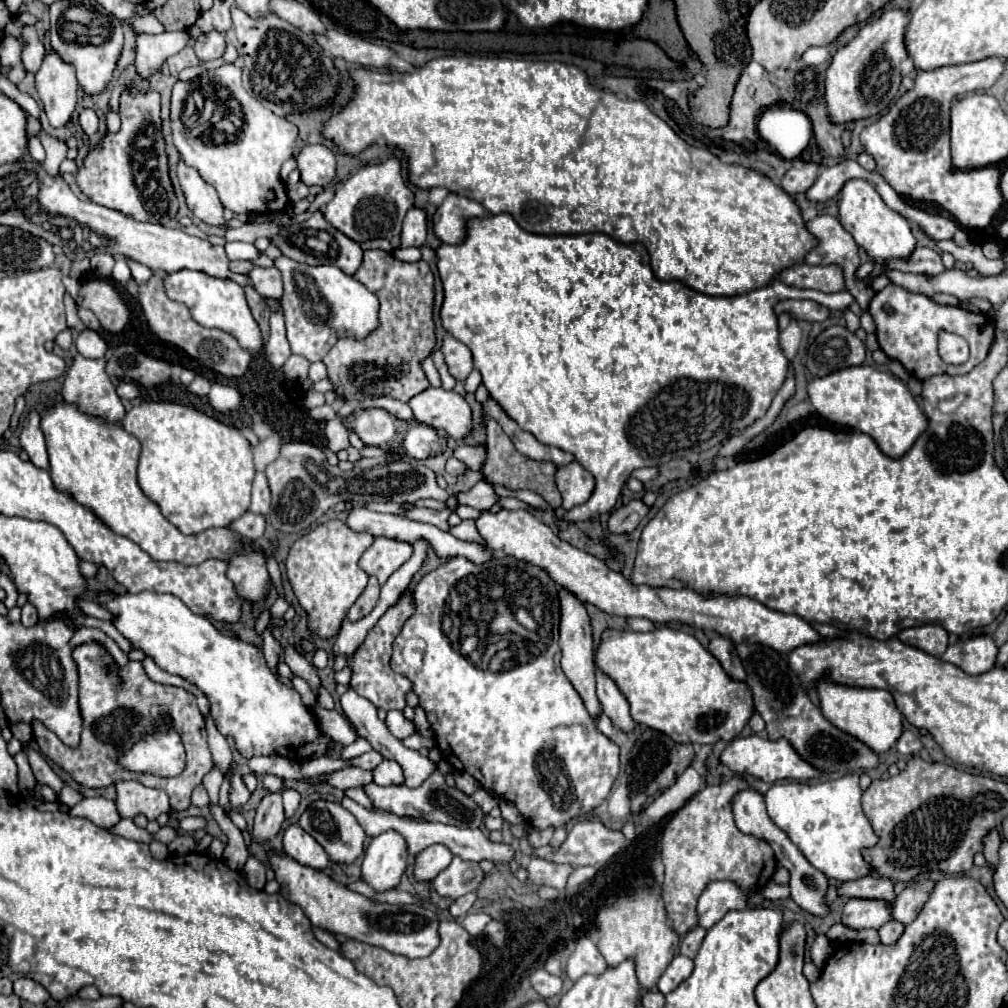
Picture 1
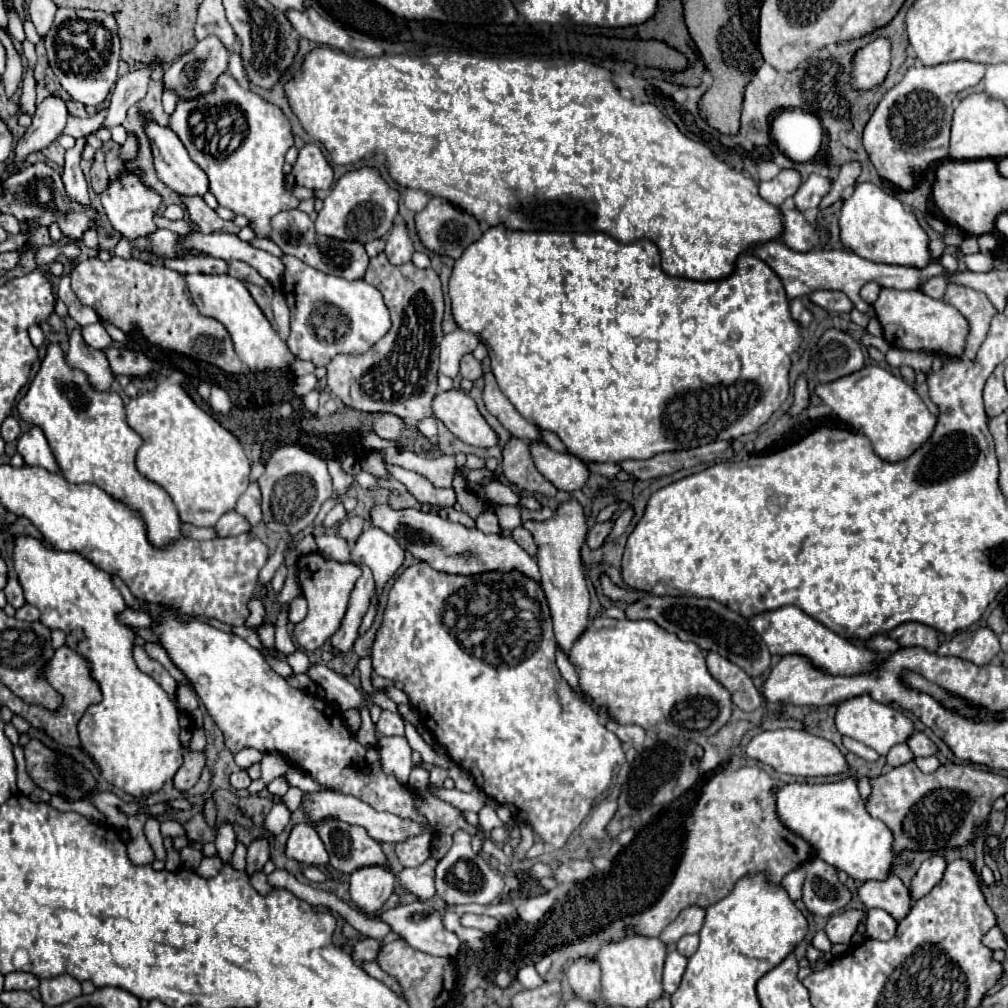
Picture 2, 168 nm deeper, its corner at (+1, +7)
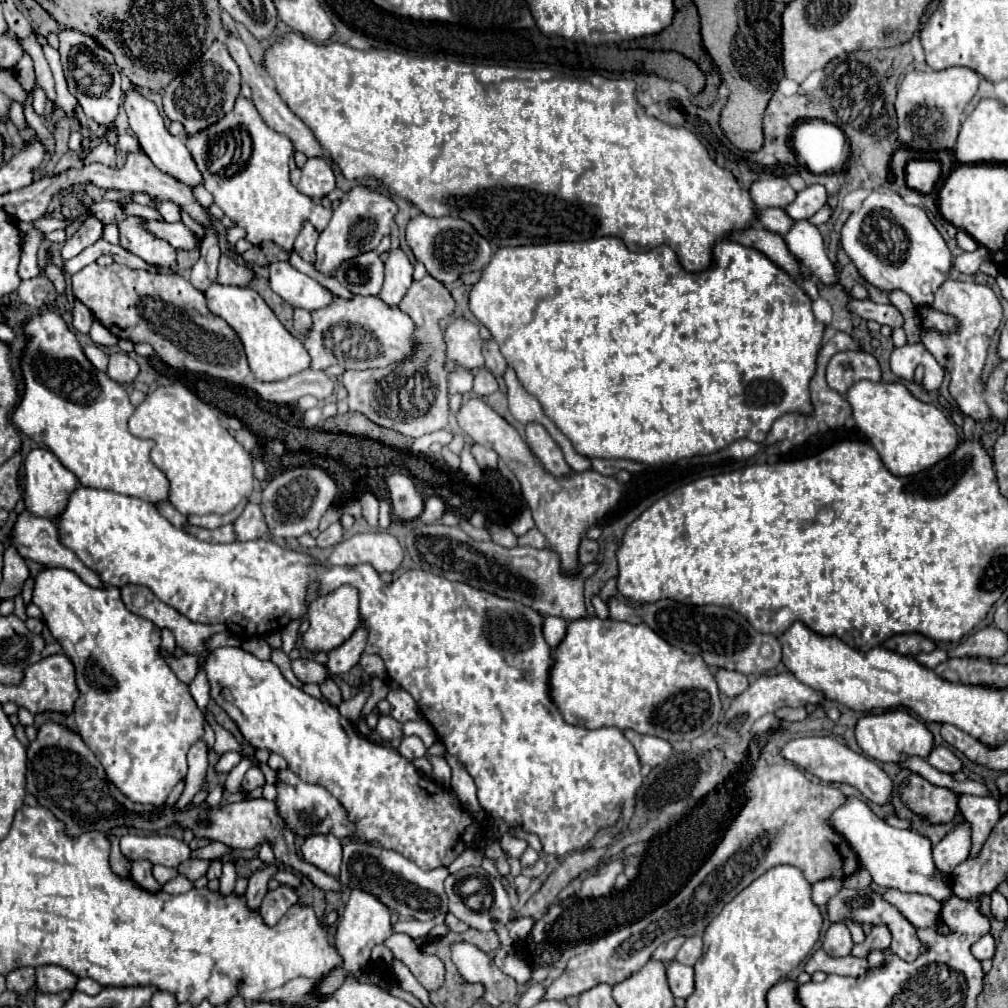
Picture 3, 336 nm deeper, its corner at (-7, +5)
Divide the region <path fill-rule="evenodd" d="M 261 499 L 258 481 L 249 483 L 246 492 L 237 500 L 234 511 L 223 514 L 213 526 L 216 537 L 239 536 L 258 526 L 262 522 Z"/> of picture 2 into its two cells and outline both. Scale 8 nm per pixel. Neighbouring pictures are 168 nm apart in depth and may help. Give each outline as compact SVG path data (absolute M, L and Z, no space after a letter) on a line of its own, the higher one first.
M258 481L251 482L246 492L237 500L234 512L245 518L252 527L258 526L262 522L261 499Z
M229 511L219 518L213 529L215 529L216 537L224 538L250 532L252 526L237 512Z

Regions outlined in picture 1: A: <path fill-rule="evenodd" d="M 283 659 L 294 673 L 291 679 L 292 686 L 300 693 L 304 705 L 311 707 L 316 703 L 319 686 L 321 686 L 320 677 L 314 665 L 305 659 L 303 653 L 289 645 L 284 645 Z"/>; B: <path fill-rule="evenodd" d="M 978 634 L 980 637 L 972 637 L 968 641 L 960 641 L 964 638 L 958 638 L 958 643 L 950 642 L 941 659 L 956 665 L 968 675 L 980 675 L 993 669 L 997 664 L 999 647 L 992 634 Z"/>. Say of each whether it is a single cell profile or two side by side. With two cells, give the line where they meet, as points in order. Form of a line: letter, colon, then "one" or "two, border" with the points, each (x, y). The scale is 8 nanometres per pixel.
A: two, border (294, 675), (297, 674), (301, 677), (316, 696)
B: one

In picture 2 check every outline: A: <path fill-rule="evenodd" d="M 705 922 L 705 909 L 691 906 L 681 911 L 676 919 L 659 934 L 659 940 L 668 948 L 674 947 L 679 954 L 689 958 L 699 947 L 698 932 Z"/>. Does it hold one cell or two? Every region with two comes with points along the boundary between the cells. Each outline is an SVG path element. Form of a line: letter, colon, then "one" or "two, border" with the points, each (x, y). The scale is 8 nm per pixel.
A: two, border (697, 934), (688, 933), (684, 935), (675, 946)

